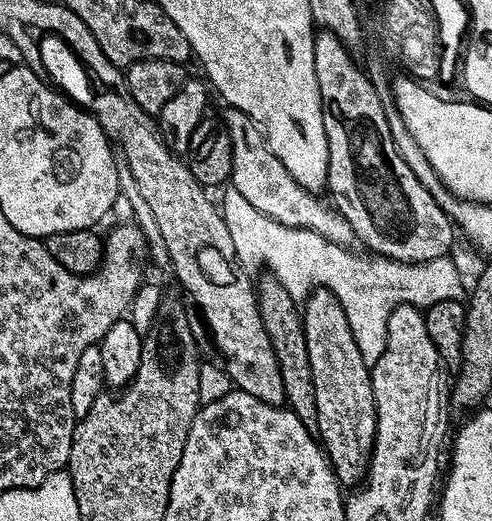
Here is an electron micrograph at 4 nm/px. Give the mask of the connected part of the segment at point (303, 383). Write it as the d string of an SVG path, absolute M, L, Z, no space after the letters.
M267 275L257 285L259 295L259 310L265 323L265 331L269 333L269 343L273 343L274 354L281 364L282 378L285 381L285 391L288 408L301 420L305 429L316 437L320 435L320 424L317 418L317 393L313 384L312 363L309 361L308 343L305 339L300 308L294 297L279 282L278 278Z

